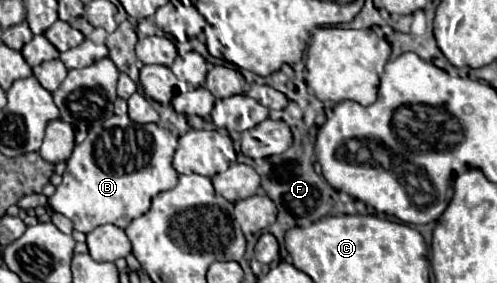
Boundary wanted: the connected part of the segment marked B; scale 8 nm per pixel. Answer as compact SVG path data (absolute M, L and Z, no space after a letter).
M112 115L110 119L102 121L98 129L90 129L88 137L74 147L70 159L66 161L62 183L56 187L56 193L48 197L48 205L54 213L62 213L64 217L68 217L74 229L82 233L90 233L92 229L104 223L112 223L120 229L126 229L132 219L144 215L150 209L154 195L168 191L176 185L178 173L172 167L172 155L176 147L178 139L168 129L162 129L154 123L140 125L134 123L130 117Z

